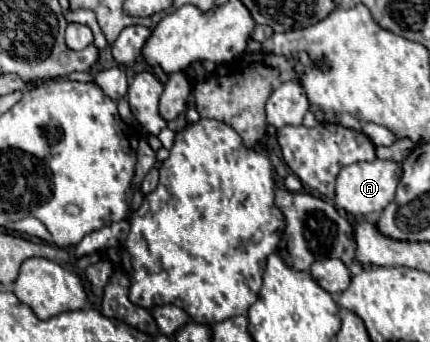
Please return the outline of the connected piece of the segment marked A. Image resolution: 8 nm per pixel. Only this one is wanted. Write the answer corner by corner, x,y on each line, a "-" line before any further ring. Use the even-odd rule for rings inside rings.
375,159
371,163
347,165
337,175
335,203
351,215
369,215
375,211
383,211
395,199
395,189
399,181
401,181
401,165
395,161

